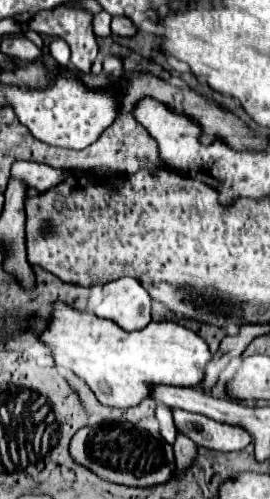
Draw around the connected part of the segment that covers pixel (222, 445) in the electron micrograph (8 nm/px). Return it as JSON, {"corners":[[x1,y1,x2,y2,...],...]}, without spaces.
{"corners":[[172,410,176,428,182,428,186,436,190,436,198,446,220,450,220,452,234,452,242,450,250,444,250,434,232,424,222,424,202,414,192,414,186,410]]}

